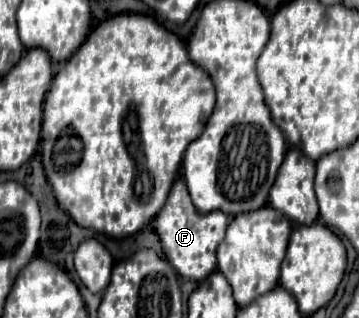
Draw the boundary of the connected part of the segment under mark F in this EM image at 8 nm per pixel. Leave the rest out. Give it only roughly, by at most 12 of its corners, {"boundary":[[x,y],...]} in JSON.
{"boundary":[[183,179],[153,221],[169,263],[203,281],[229,215],[199,213]]}

